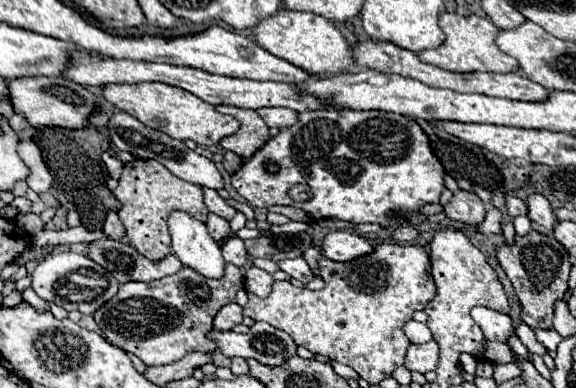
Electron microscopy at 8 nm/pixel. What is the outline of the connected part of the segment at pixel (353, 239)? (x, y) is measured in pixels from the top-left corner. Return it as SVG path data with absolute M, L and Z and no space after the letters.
M329 231L323 237L323 245L321 245L323 257L331 261L351 261L371 251L373 251L373 245L367 239L353 235L349 231Z

